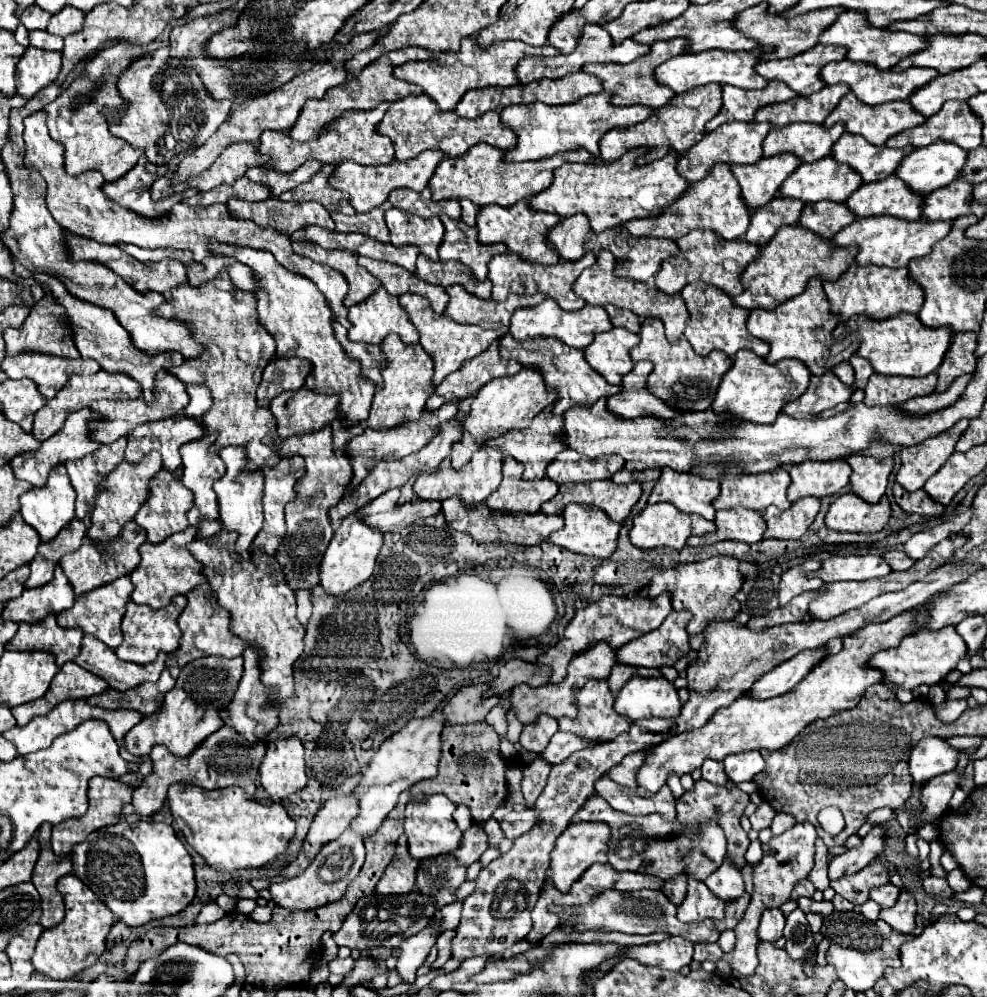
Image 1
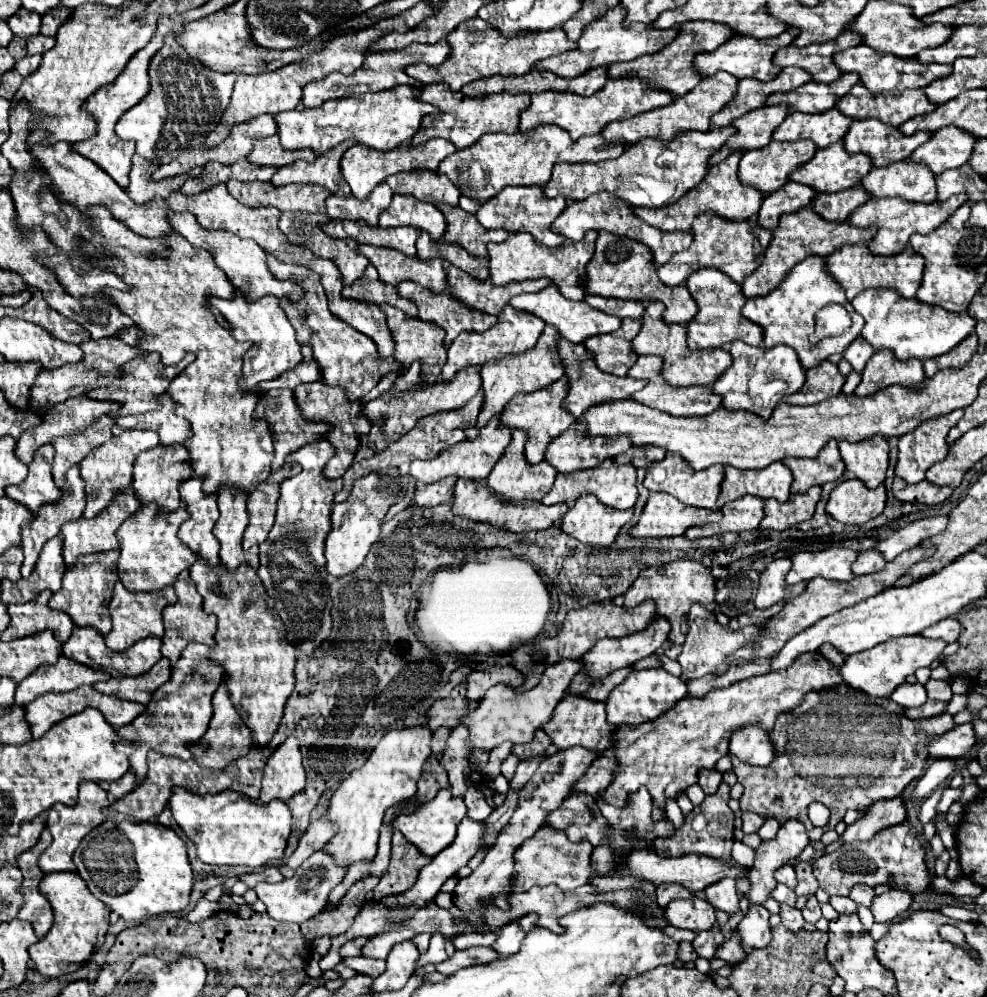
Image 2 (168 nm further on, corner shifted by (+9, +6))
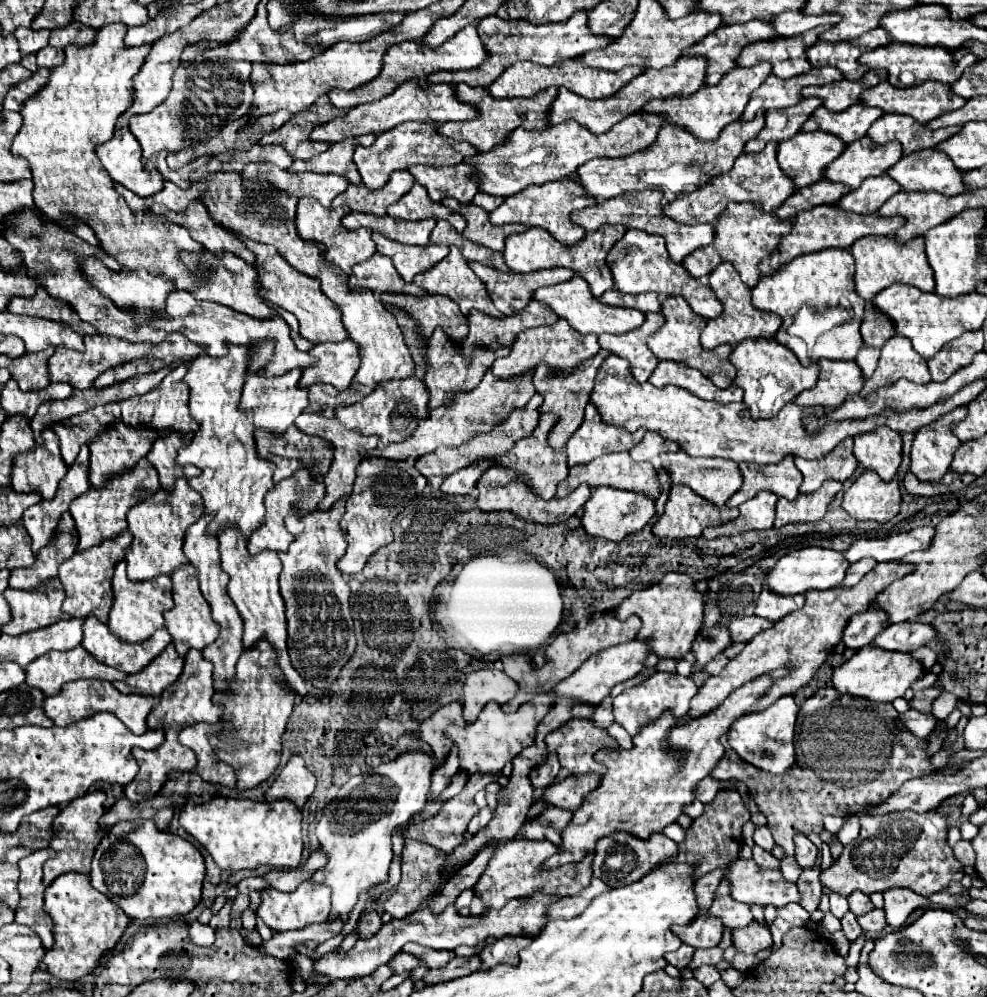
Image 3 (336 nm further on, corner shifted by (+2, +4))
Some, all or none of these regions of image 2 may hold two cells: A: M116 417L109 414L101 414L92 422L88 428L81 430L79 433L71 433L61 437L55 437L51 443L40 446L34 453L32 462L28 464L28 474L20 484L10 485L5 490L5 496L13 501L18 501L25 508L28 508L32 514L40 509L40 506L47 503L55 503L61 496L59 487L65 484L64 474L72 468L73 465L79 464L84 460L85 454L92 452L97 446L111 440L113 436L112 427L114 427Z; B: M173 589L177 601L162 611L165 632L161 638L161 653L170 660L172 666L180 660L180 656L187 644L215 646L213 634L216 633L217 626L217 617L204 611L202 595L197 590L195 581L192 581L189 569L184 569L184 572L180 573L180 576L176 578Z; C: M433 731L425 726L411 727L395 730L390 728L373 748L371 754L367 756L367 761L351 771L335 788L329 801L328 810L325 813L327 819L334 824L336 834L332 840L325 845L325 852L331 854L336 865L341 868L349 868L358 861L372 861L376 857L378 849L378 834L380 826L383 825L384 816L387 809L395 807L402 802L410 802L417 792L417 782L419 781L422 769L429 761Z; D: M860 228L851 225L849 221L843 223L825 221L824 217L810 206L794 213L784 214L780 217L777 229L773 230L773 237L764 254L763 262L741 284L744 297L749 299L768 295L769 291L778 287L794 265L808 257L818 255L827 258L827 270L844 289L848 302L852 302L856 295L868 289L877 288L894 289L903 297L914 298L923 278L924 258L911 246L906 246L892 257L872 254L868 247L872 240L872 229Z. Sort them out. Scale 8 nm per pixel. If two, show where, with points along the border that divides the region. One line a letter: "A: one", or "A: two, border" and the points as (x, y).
A: two, border (51, 443), (54, 450), (50, 467), (51, 476), (58, 487)
B: one
C: one
D: two, border (867, 244), (865, 242), (844, 244), (827, 258)

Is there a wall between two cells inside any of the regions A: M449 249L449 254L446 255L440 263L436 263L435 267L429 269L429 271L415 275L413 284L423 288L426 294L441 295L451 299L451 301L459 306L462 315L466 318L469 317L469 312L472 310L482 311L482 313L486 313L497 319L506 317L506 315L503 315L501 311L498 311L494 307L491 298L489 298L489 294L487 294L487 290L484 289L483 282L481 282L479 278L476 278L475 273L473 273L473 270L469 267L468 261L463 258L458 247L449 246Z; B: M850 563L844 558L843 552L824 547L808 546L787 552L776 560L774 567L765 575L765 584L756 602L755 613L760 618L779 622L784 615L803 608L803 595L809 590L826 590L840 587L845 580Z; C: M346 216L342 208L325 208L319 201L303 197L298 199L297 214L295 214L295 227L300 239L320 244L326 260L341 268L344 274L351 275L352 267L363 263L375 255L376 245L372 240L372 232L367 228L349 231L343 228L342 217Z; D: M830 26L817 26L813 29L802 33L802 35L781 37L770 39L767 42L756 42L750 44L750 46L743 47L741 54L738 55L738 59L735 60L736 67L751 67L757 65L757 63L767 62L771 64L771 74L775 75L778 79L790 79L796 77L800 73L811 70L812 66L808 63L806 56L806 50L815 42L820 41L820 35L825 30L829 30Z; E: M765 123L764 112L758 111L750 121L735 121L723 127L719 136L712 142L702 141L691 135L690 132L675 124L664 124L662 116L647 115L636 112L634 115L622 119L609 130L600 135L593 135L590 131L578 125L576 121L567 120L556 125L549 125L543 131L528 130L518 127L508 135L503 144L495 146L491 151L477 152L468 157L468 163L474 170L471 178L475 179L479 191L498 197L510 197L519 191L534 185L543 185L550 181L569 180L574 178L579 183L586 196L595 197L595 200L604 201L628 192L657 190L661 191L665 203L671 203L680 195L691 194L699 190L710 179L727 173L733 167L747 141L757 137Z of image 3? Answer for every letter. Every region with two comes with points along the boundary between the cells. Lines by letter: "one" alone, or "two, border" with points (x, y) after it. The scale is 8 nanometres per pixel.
A: one
B: two, border (764, 585), (775, 593), (796, 594)
C: one
D: one
E: two, border (664, 124), (654, 140), (644, 149), (625, 156), (591, 158), (581, 164), (573, 176)

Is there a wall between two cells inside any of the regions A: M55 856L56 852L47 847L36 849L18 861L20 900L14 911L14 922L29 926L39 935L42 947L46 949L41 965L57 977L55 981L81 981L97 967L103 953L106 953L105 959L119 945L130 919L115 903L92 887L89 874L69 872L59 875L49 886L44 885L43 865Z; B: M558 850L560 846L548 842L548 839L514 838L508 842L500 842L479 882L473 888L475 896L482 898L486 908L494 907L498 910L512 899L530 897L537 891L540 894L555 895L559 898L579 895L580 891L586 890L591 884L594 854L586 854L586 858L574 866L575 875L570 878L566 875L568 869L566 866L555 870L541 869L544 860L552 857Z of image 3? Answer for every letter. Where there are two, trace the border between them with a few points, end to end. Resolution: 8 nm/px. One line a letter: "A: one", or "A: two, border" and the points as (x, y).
A: two, border (46, 886), (43, 892), (43, 907), (53, 924), (53, 943), (46, 950)
B: one

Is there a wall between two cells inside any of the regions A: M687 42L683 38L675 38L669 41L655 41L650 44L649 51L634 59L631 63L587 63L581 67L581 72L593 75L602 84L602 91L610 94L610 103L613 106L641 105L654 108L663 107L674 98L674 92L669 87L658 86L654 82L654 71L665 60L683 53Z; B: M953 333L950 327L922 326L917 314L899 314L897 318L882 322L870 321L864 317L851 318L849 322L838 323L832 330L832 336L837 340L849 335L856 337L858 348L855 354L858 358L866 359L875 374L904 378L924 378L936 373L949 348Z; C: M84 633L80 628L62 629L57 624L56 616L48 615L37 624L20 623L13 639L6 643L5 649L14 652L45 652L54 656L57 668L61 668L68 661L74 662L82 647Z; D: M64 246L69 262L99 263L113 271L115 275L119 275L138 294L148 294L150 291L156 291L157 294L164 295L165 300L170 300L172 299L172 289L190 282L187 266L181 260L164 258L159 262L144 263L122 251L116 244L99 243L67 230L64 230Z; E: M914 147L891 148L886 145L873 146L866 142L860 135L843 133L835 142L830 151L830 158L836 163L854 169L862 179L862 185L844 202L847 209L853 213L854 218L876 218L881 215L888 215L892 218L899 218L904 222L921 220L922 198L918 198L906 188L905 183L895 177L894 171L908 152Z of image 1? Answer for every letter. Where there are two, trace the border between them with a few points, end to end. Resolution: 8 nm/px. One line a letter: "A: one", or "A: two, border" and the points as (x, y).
A: one
B: one
C: one
D: one
E: two, border (893, 174), (880, 180), (862, 184)

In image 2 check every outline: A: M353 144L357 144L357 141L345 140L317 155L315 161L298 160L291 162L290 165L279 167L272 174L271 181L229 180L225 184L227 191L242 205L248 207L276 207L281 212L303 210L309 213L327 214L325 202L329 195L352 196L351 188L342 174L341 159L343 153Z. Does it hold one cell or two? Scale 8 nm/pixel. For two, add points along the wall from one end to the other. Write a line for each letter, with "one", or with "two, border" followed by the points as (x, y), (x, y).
A: two, border (271, 180), (276, 185), (290, 182), (317, 183), (325, 186), (331, 193)

